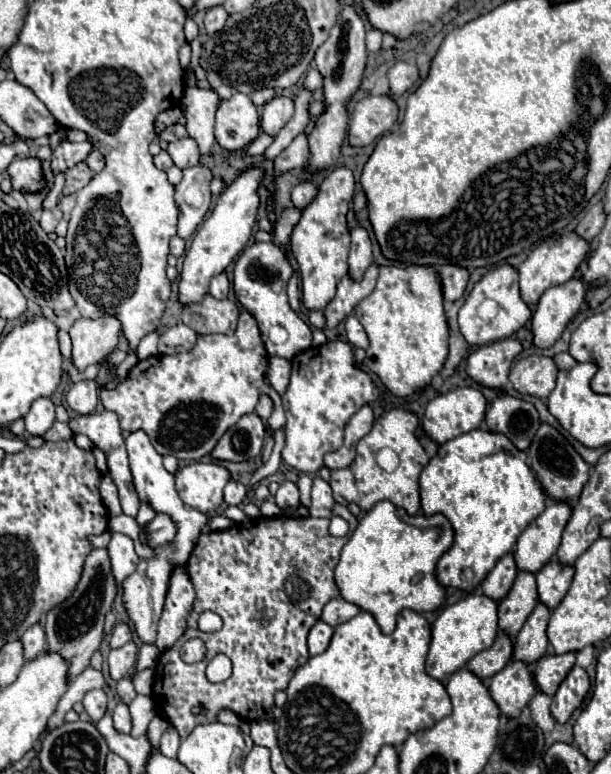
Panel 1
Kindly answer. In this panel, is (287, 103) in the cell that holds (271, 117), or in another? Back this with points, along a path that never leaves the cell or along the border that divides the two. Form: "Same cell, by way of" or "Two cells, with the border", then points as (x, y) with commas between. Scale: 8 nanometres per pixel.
Same cell, by way of (281, 113)

